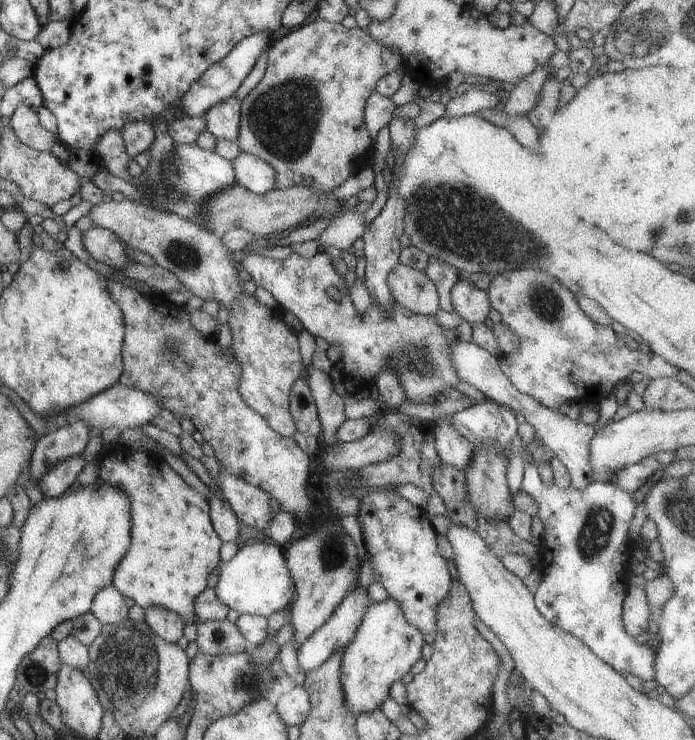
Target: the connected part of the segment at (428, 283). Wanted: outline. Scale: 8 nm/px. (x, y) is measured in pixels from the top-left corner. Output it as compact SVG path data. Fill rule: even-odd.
M398 263L392 268L387 280L394 301L410 312L434 316L440 309L436 286L424 271Z

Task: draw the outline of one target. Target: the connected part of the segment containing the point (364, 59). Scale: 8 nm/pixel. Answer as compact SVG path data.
M320 18L308 20L267 49L269 56L265 76L241 100L241 126L237 138L240 150L270 164L276 172L274 189L306 186L320 194L331 192L366 162L371 162L370 159L365 161L374 151L374 141L364 126L366 101L376 90L378 80L392 72L405 73L403 64L407 59L378 44L360 27L347 29L341 23Z

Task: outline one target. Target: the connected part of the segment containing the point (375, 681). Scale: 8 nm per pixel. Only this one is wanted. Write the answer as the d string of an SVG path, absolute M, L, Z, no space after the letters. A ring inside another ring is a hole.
M388 597L383 602L372 603L348 646L345 646L340 666L342 696L346 697L346 710L352 716L374 712L390 696L390 686L410 672L422 658L424 636L410 624L398 600Z

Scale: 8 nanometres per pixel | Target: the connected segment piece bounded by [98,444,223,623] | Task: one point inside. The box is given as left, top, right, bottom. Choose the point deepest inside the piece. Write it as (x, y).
(174, 548)

